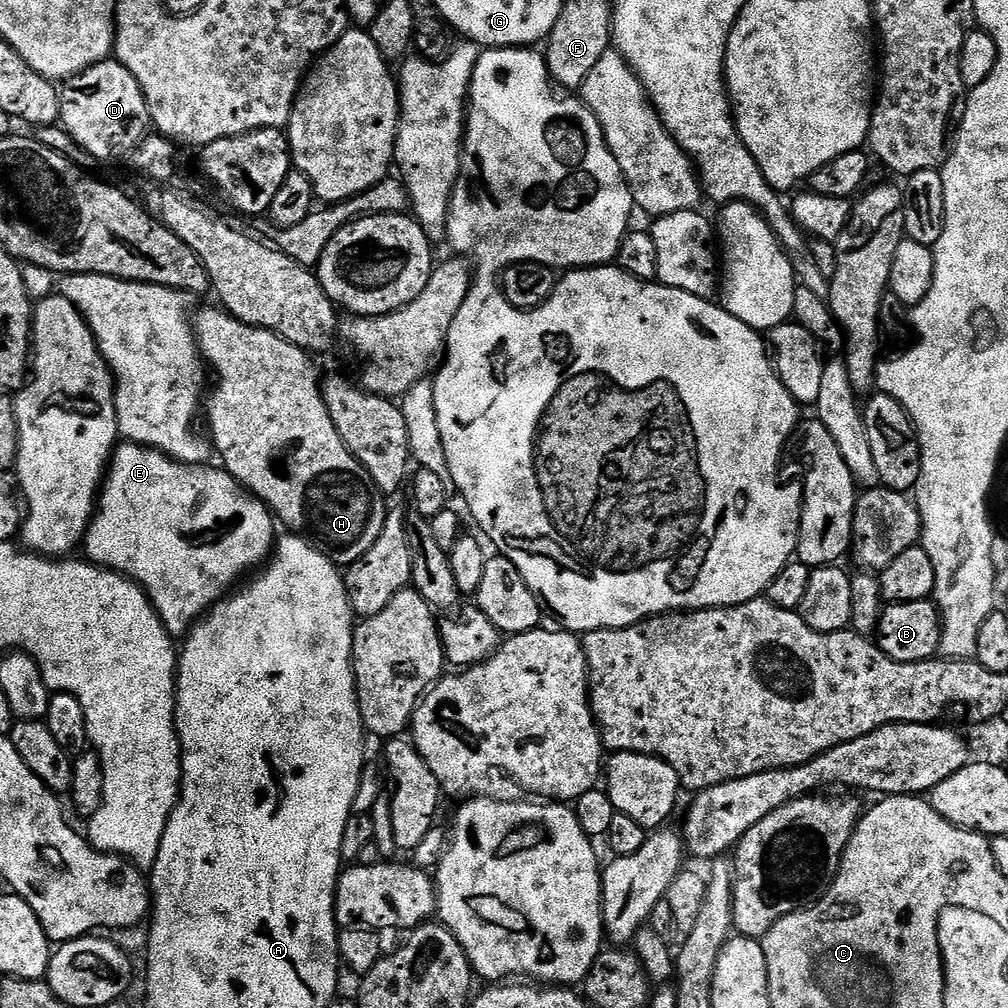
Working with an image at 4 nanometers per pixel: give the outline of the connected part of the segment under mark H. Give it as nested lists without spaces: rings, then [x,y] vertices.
[[[215,307],[204,308],[197,316],[195,313],[194,335],[203,363],[207,367],[209,364],[216,371],[217,378],[220,379],[216,384],[216,393],[213,394],[212,401],[209,404],[207,401],[206,404],[208,424],[212,427],[210,440],[214,445],[215,455],[216,452],[220,455],[221,461],[219,460],[219,463],[225,472],[229,472],[239,484],[243,484],[257,500],[263,500],[274,513],[275,519],[283,527],[284,524],[288,527],[285,529],[289,533],[307,538],[315,544],[317,550],[323,556],[328,557],[337,566],[347,566],[354,563],[358,558],[362,558],[362,554],[366,554],[366,550],[370,550],[370,546],[374,546],[374,542],[378,542],[378,534],[382,534],[382,526],[388,517],[389,505],[384,504],[385,493],[376,489],[376,484],[370,478],[368,471],[362,466],[362,462],[358,462],[358,458],[354,458],[354,454],[350,454],[346,442],[342,442],[342,438],[330,418],[330,410],[326,410],[326,402],[322,391],[322,376],[321,373],[316,373],[316,368],[312,365],[313,357],[305,349],[286,342],[278,334],[274,334],[265,328],[255,328],[249,324],[243,324],[241,320],[236,320],[228,312],[225,312],[223,307]]]

